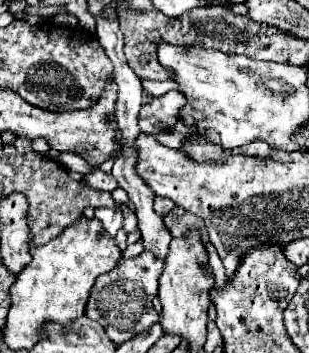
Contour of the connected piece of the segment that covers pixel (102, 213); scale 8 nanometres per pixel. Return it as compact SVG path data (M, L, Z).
M97 208L97 210L95 210L95 218L103 222L103 228L105 228L105 232L107 232L111 238L119 232L121 222L123 222L121 214L119 214L117 210L111 210L111 208Z

